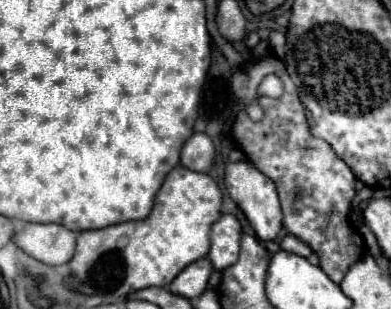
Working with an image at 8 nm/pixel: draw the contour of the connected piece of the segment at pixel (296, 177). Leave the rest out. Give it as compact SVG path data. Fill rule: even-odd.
M273 53L255 63L247 73L239 71L233 75L231 85L235 97L243 99L243 103L253 101L263 75L271 73L283 81L285 93L277 99L259 97L259 105L263 109L261 121L253 121L245 109L239 111L233 125L233 139L245 157L277 185L285 229L305 241L319 255L321 269L335 283L341 283L349 267L367 253L361 233L351 225L349 219L349 207L355 197L357 179L349 165L337 157L337 153L333 153L329 143L313 137L297 89L289 79L285 65Z

